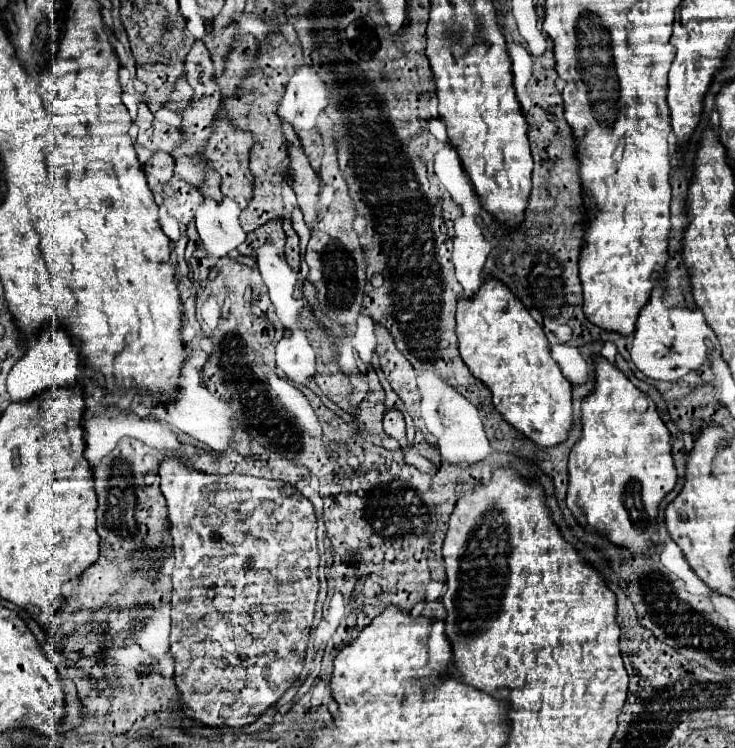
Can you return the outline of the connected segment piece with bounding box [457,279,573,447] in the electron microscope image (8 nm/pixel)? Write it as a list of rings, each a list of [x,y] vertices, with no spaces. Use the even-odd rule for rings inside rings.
[[[495,279],[481,285],[473,299],[457,305],[457,337],[463,363],[493,395],[503,419],[539,447],[555,447],[569,437],[573,427],[571,387],[551,359],[549,343],[523,303]]]

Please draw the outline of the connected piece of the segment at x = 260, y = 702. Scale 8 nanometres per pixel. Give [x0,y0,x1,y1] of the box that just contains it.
[159,459,319,729]

